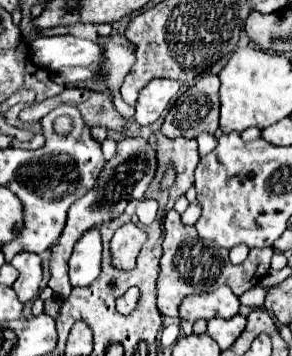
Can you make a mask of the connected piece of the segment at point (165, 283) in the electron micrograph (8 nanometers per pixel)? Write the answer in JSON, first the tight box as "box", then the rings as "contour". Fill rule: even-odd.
{"box":[158,211,274,317],"contour":[[[168,211],[164,217],[164,255],[160,259],[160,275],[158,275],[158,309],[162,315],[178,317],[178,305],[184,297],[202,291],[216,291],[222,285],[228,285],[236,295],[242,295],[250,287],[258,285],[260,279],[270,269],[270,257],[274,249],[250,249],[248,257],[240,265],[232,265],[228,259],[228,249],[218,247],[214,241],[200,241],[196,227],[186,227],[180,221],[178,211]]]}

